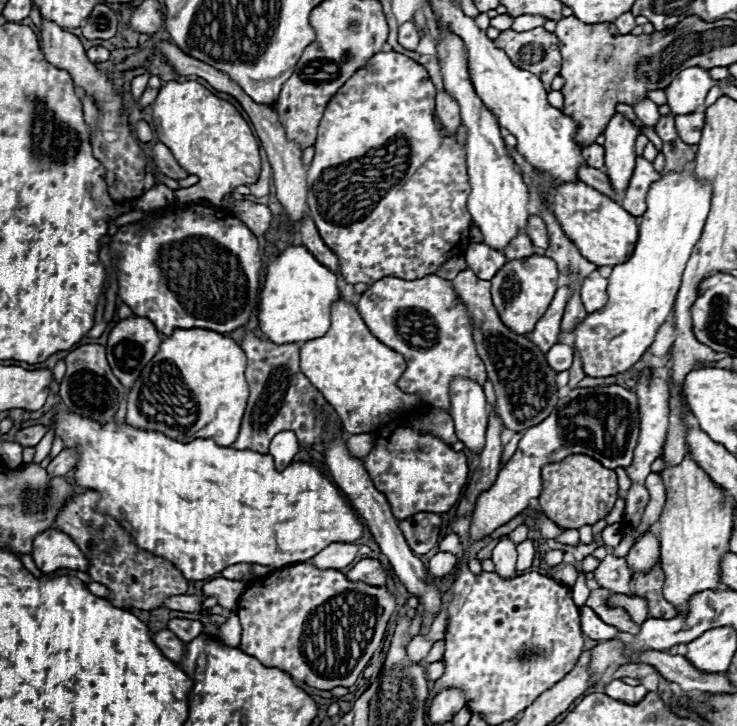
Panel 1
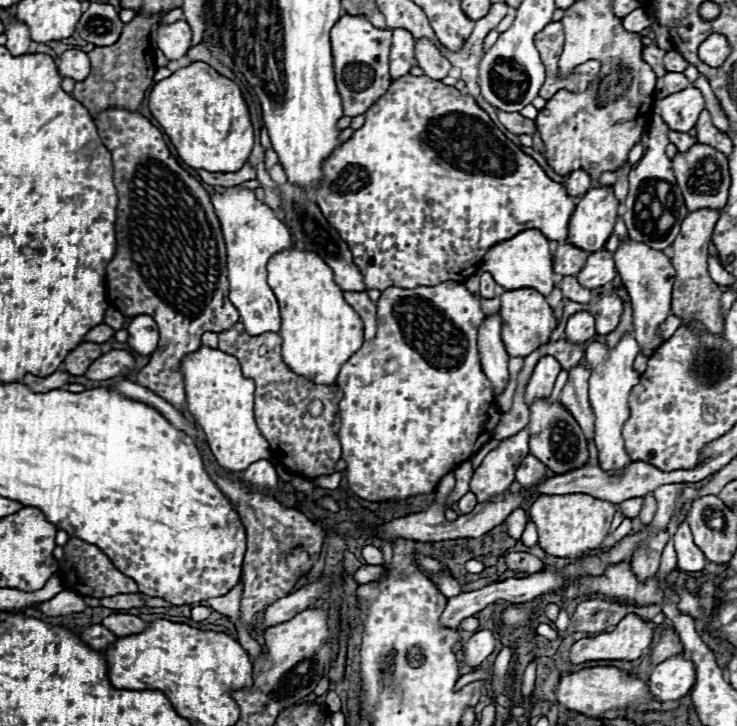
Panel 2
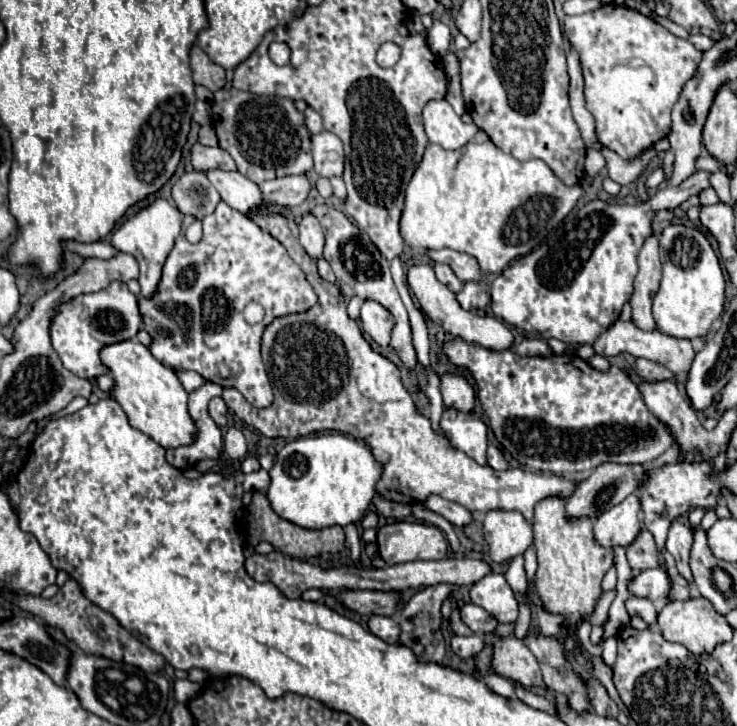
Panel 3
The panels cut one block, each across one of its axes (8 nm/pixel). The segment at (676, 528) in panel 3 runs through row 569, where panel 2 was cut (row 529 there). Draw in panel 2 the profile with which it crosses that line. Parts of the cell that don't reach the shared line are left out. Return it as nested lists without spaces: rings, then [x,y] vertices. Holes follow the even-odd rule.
[[[682,522],[674,534],[674,548],[678,552],[678,568],[686,572],[698,572],[706,564],[706,556],[694,544],[692,532],[686,522]]]

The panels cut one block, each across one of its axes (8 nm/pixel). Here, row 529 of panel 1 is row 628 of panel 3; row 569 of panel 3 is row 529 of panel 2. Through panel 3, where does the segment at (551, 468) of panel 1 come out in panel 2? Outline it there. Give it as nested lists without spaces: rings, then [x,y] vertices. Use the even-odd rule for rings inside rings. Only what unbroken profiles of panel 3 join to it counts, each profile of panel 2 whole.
[[[542,494],[530,508],[530,520],[538,528],[538,544],[546,550],[546,554],[556,558],[582,558],[600,548],[602,540],[608,536],[614,512],[614,504],[592,498],[588,494]]]

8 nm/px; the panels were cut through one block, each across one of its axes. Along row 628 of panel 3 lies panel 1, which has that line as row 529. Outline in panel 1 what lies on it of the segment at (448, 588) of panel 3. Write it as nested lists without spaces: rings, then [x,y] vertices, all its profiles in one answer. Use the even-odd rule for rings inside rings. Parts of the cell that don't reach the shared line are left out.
[[[418,512],[400,522],[400,530],[416,554],[426,554],[438,544],[442,520],[438,514],[432,512]]]

